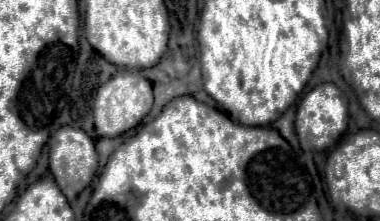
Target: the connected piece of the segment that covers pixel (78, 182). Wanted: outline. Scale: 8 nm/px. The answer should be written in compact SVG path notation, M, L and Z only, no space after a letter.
M61 127L49 139L49 171L53 173L59 189L69 201L73 201L91 183L97 171L97 165L99 165L99 157L95 151L95 141L83 129Z

